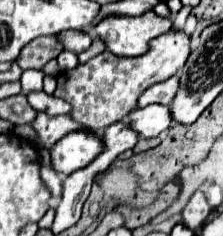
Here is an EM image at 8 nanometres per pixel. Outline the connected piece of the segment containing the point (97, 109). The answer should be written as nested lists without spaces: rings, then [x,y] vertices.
[[[168,31],[156,41],[152,41],[150,51],[140,57],[116,57],[114,53],[100,53],[84,65],[78,65],[70,71],[62,71],[56,77],[54,97],[64,99],[72,105],[70,117],[82,123],[84,127],[96,131],[98,135],[108,125],[122,121],[132,109],[136,109],[138,97],[154,83],[160,83],[180,71],[190,55],[190,37],[184,31]]]

